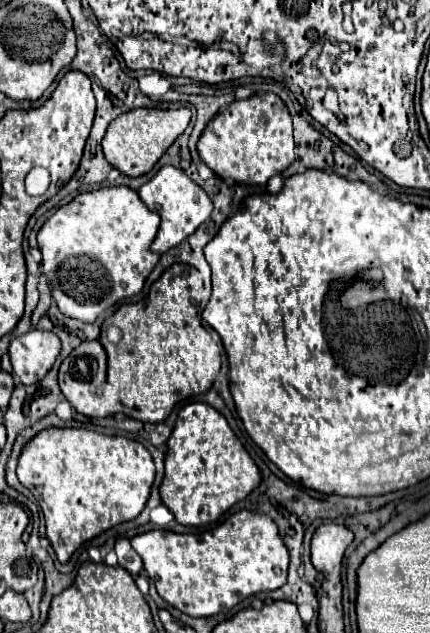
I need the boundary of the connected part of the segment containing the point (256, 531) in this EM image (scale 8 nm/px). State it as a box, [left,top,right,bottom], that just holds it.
[131,511,287,617]

